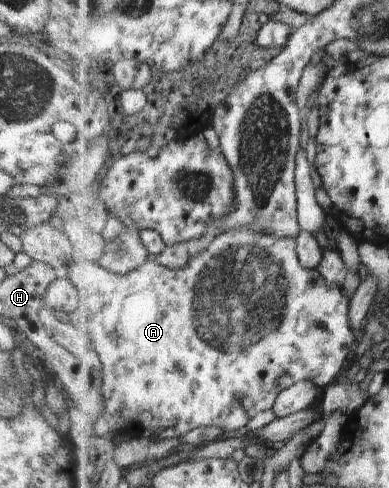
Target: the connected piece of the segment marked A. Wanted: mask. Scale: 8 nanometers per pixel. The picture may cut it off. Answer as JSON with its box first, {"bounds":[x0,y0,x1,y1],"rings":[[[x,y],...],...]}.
{"bounds":[63,228,360,447],"rings":[[[244,228],[243,230],[231,231],[222,234],[220,237],[218,237],[218,239],[216,239],[214,244],[210,244],[210,247],[206,252],[203,253],[202,256],[198,256],[195,260],[192,260],[191,264],[187,268],[172,269],[168,266],[162,265],[156,260],[156,258],[152,258],[149,259],[142,268],[135,269],[134,272],[130,272],[126,275],[108,271],[108,269],[102,267],[98,262],[77,261],[76,259],[72,259],[72,261],[69,262],[63,273],[66,275],[66,278],[68,278],[74,284],[74,287],[79,293],[79,306],[75,309],[75,314],[78,316],[78,319],[74,323],[74,326],[76,329],[82,329],[83,333],[87,333],[88,329],[90,329],[93,339],[93,348],[100,354],[104,364],[104,383],[101,392],[105,397],[105,404],[107,406],[105,407],[105,414],[100,420],[97,421],[97,424],[95,425],[95,433],[98,438],[98,442],[102,447],[104,447],[106,442],[111,437],[116,436],[117,433],[120,436],[127,435],[128,437],[132,438],[137,437],[150,438],[151,440],[167,440],[174,439],[175,437],[184,437],[187,433],[190,433],[197,427],[199,428],[202,426],[218,426],[225,429],[226,432],[230,430],[238,431],[238,429],[244,429],[244,427],[246,427],[246,423],[250,423],[254,415],[258,415],[258,413],[262,413],[262,411],[266,411],[266,409],[274,409],[279,395],[283,391],[286,391],[286,389],[296,385],[296,382],[312,380],[315,381],[322,388],[322,390],[325,390],[330,383],[334,383],[336,379],[338,380],[341,377],[340,373],[342,373],[344,369],[348,369],[348,361],[355,361],[355,351],[360,341],[360,333],[356,333],[356,329],[354,329],[353,325],[351,324],[351,297],[348,295],[348,293],[346,293],[342,286],[330,284],[329,281],[322,275],[319,268],[309,270],[302,265],[302,262],[298,257],[297,241],[295,239],[296,238],[279,238],[270,234],[264,234],[263,232],[253,232],[251,229]]]}

